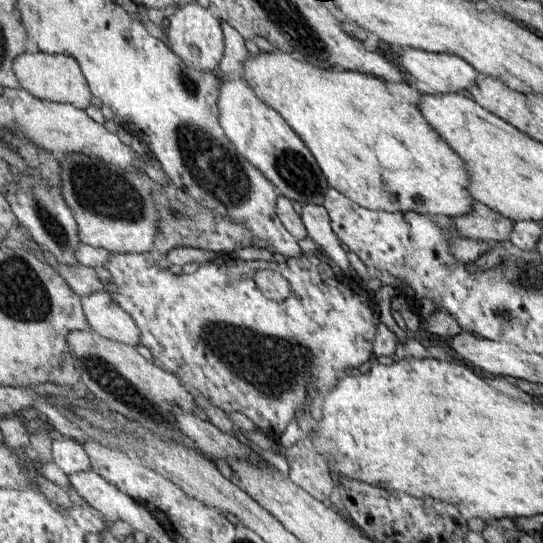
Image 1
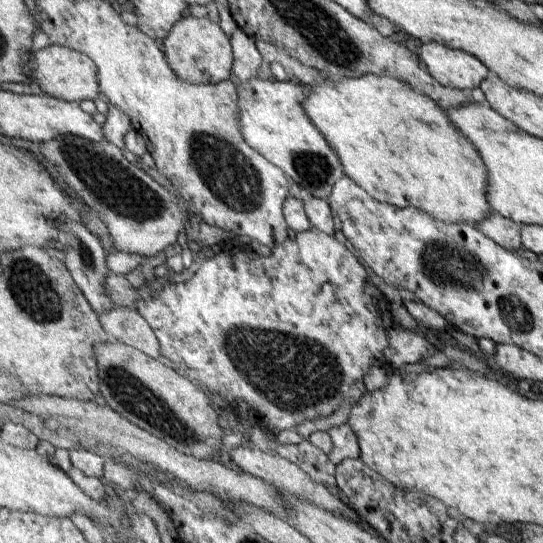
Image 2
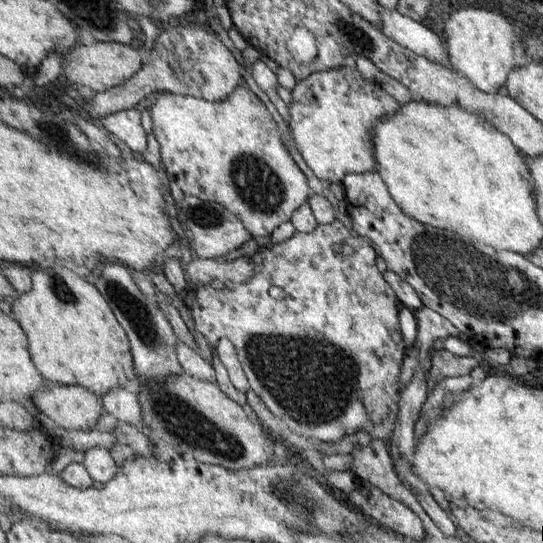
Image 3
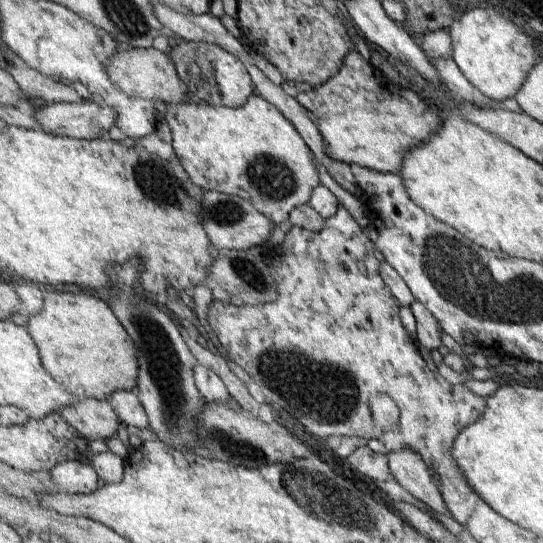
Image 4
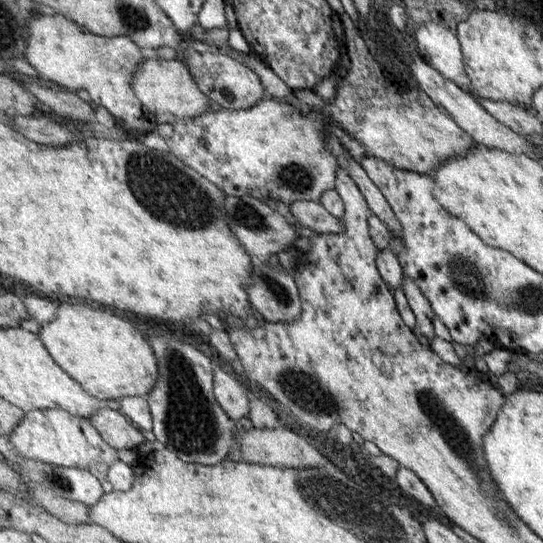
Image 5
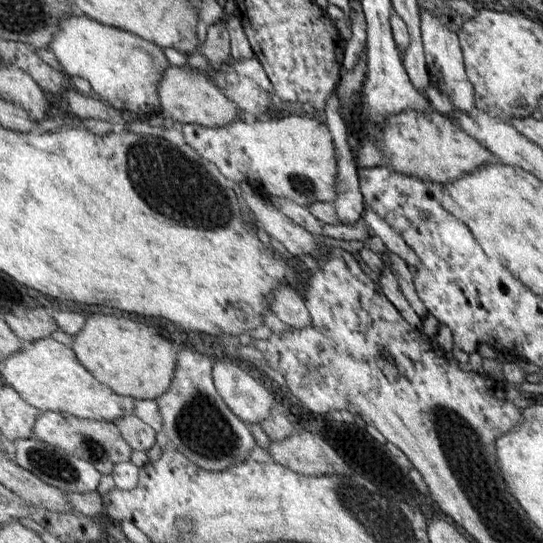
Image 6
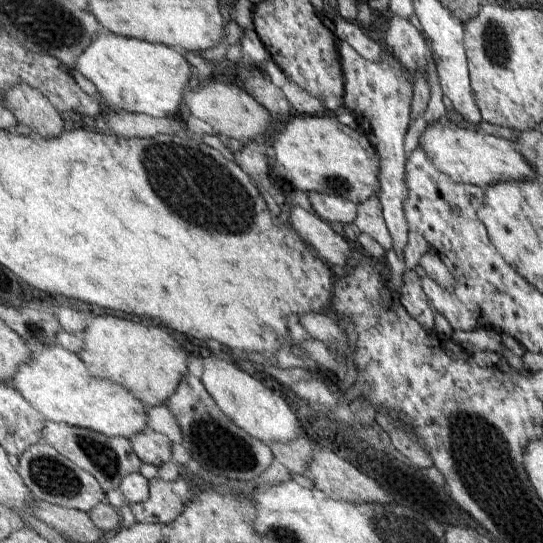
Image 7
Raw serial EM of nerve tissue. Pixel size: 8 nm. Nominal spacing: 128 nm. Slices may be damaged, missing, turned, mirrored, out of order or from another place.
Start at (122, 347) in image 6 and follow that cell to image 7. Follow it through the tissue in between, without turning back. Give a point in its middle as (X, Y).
(146, 359)

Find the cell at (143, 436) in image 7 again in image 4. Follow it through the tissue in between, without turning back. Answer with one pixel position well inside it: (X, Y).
(98, 420)

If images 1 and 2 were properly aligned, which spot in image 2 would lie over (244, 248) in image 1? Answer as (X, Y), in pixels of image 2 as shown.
(242, 245)

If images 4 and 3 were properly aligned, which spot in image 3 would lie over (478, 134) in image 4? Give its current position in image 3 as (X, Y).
(482, 133)

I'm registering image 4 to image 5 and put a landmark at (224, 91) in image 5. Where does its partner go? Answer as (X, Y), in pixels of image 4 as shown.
(229, 91)

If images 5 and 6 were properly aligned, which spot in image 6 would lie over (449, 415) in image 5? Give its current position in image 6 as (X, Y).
(446, 418)

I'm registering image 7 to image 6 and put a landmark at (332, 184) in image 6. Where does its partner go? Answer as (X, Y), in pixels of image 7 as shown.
(342, 178)

